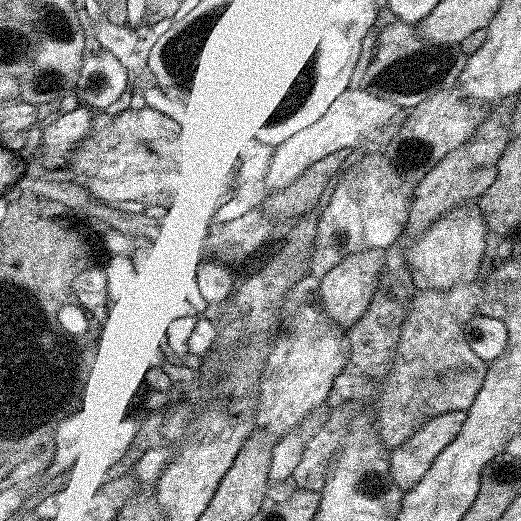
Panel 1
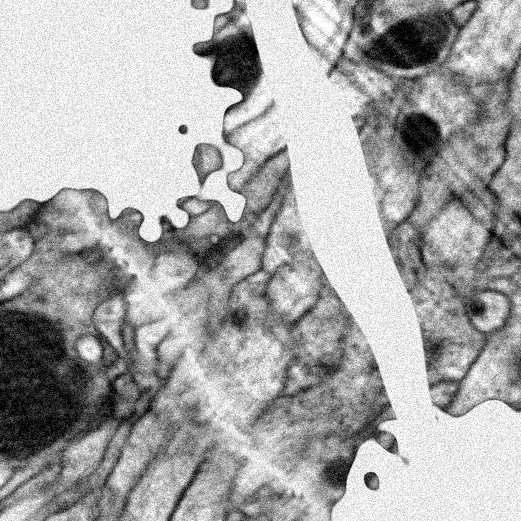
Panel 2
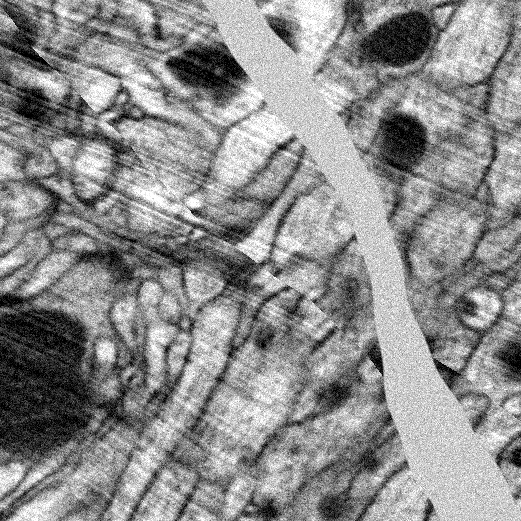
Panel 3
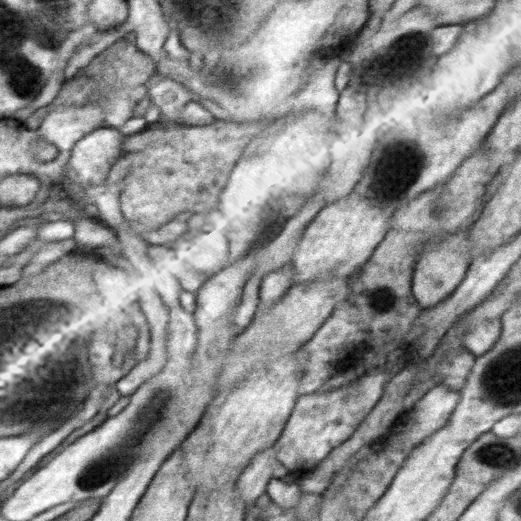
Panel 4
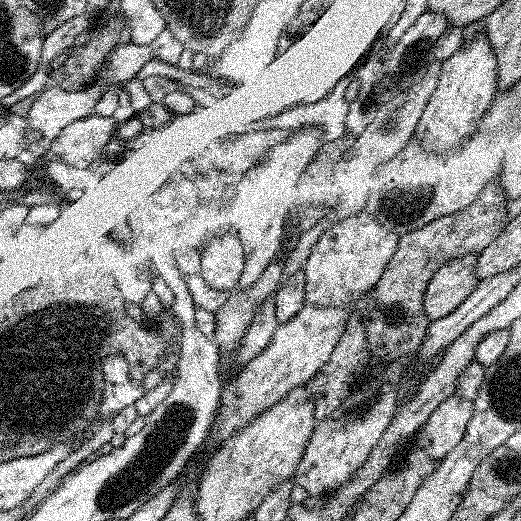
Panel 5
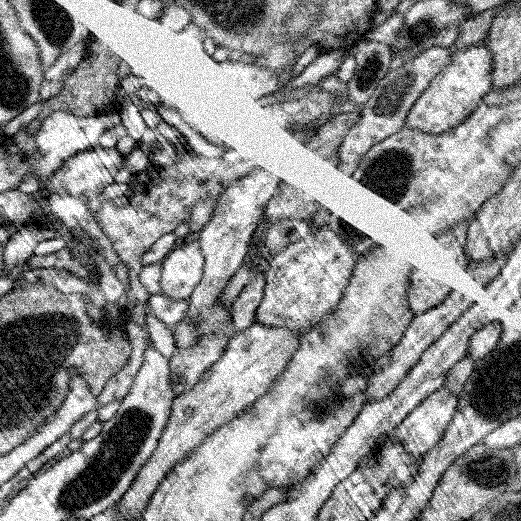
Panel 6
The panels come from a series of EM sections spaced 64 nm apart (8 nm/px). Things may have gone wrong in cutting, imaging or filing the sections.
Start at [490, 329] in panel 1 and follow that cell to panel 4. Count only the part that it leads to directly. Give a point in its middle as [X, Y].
[481, 334]

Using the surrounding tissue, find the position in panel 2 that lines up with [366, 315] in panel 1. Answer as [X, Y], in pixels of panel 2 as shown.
[314, 308]

